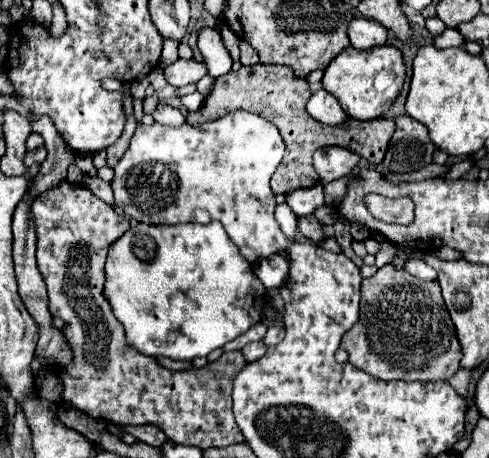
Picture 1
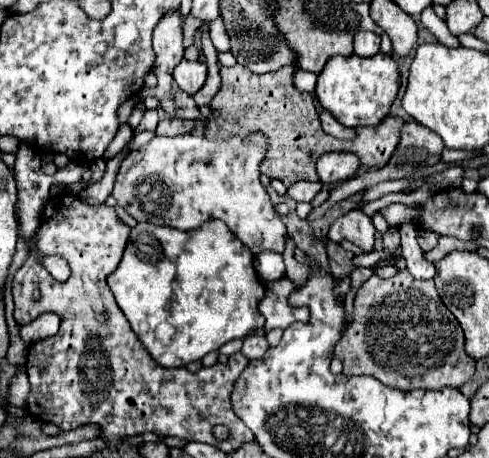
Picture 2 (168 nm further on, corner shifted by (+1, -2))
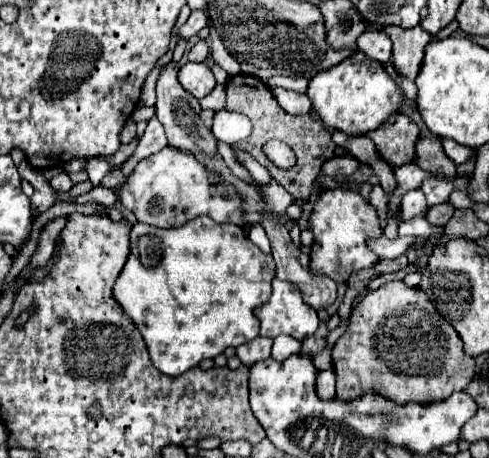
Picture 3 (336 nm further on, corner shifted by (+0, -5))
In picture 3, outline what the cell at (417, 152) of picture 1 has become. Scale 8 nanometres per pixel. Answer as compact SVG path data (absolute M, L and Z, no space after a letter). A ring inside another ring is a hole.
M420 139L416 145L416 165L430 175L448 177L456 175L456 165L446 157L440 139Z

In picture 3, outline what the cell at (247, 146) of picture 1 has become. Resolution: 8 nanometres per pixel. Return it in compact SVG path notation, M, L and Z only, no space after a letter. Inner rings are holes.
M164 147L160 153L142 159L134 167L120 191L120 203L132 211L138 221L154 227L180 227L198 215L208 215L216 223L246 225L242 219L242 203L234 187L218 181L194 155L174 147Z

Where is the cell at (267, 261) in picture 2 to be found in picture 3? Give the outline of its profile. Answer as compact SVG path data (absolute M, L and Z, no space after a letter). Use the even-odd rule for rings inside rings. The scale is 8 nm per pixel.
M252 223L252 225L248 227L248 237L250 237L252 243L256 243L264 253L270 253L270 241L268 241L268 237L266 237L266 233L264 233L264 229L262 229L260 223Z

